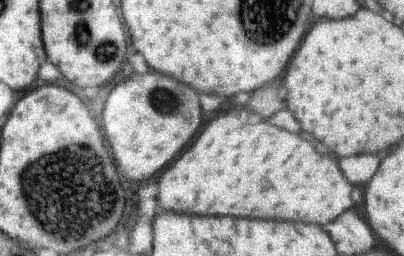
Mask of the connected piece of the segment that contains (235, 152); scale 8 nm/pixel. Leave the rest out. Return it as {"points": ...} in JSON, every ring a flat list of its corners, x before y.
{"points":[[219,114,213,120,207,122,207,126,203,128,203,132,197,136,197,140,193,142,191,148,187,148,187,152,183,152,179,156,179,160,175,164,171,164,167,170,162,172,158,180,158,203,165,213,182,213,183,215,197,215,200,217,235,217,235,218,275,218,275,220,291,220,291,222,301,222,305,225,319,225,330,223,335,220,343,212,349,210,354,203,351,201,351,191,353,186,347,182,347,178,342,171,339,170,337,164,338,158,335,158,331,152,325,152,313,139,309,140,309,136,301,138,295,134,275,126,267,122,265,118,252,116,249,120,241,120,239,114]]}

